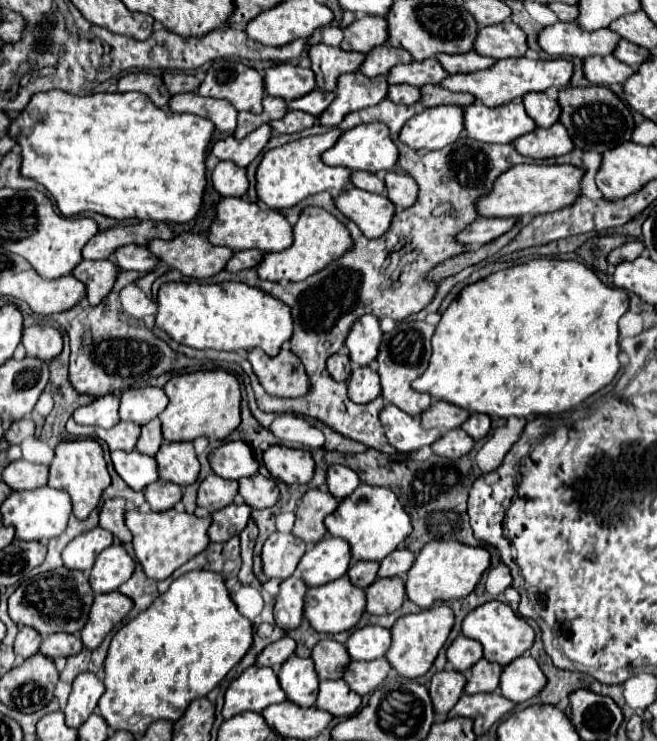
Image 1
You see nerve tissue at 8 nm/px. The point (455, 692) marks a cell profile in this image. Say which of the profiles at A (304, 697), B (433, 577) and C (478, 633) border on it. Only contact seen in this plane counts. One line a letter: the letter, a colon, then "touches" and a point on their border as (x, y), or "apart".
A: apart
B: apart
C: apart

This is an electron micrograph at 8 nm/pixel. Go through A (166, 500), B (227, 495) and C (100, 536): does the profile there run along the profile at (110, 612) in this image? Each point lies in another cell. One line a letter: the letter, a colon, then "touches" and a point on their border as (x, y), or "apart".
A: apart
B: apart
C: apart

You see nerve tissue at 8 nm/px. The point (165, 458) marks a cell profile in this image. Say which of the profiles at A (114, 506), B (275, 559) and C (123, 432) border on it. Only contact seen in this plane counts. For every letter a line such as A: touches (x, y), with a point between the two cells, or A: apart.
A: apart
B: apart
C: apart

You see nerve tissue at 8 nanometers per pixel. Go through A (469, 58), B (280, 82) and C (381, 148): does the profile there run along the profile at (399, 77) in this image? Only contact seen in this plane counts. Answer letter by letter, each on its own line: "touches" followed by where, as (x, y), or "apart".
A: touches (441, 65)
B: apart
C: apart

